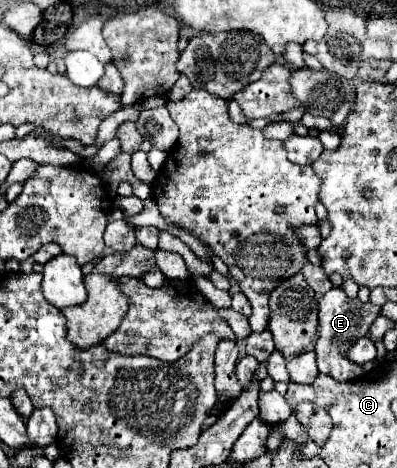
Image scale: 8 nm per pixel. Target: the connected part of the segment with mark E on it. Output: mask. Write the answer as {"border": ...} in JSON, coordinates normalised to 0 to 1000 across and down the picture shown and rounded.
{"border":[[[836,615],[831,624],[821,624],[806,641],[806,701],[801,701],[801,731],[796,731],[796,774],[801,774],[801,791],[811,799],[836,803],[851,816],[882,816],[912,803],[912,786],[892,774],[882,774],[872,765],[877,744],[927,709],[927,701],[937,697],[937,688],[952,679],[957,658],[922,645],[912,650],[907,641],[882,641],[861,615]]]}

